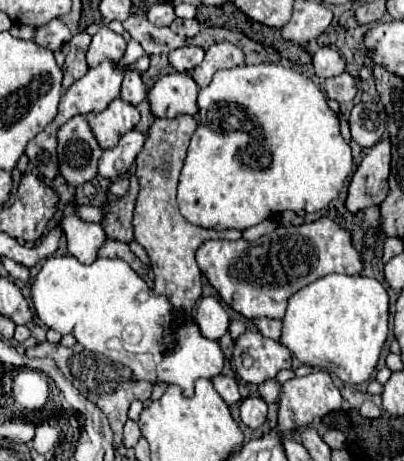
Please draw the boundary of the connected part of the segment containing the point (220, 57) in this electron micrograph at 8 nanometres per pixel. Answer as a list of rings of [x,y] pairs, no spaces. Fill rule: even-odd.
[[[221,42],[221,44],[213,44],[207,52],[205,52],[205,58],[203,62],[193,68],[191,76],[193,80],[199,84],[199,86],[205,86],[209,84],[209,80],[213,78],[213,74],[221,68],[235,68],[235,66],[241,66],[243,64],[243,50],[237,48],[235,44],[229,44],[229,42]]]

